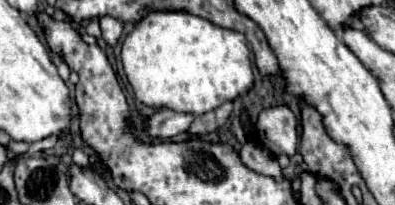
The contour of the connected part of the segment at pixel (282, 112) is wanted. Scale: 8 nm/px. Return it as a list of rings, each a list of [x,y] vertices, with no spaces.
[[[285,105],[269,107],[261,111],[257,121],[257,137],[261,145],[273,155],[287,153],[289,157],[297,151],[297,119]]]

